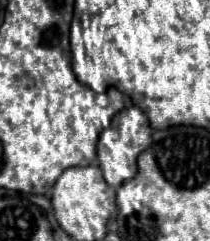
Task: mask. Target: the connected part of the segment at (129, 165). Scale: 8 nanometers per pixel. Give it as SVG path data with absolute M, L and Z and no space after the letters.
M137 106L123 108L121 112L117 112L111 120L111 126L103 130L97 143L97 160L107 184L119 188L123 182L131 180L137 172L137 156L149 146L151 146L151 126L147 116Z

